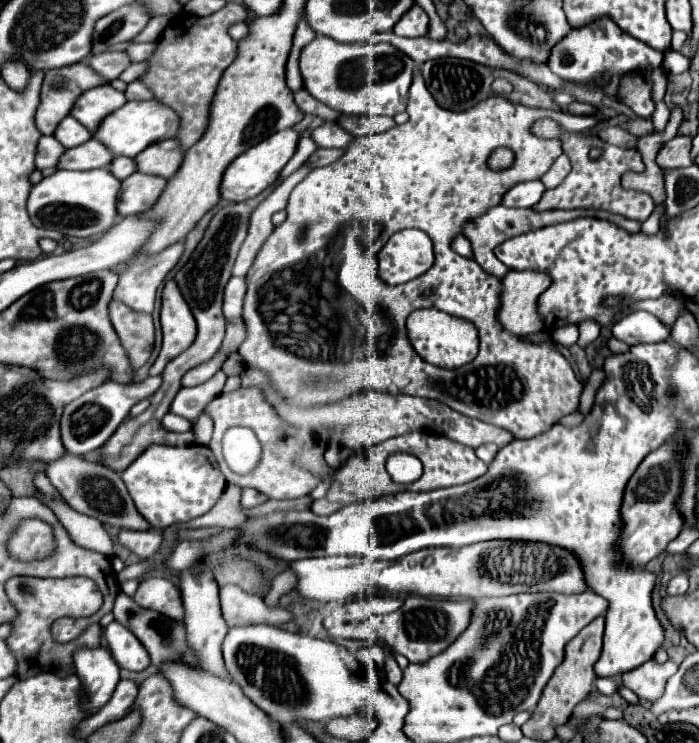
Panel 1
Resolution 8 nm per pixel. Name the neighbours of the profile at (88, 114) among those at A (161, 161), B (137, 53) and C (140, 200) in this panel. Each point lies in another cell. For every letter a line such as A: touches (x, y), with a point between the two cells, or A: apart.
A: apart
B: apart
C: apart

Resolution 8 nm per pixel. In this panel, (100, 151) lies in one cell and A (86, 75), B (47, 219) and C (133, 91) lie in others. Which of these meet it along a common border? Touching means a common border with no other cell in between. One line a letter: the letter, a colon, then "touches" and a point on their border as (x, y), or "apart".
A: apart
B: touches (82, 170)
C: apart

